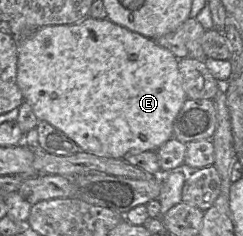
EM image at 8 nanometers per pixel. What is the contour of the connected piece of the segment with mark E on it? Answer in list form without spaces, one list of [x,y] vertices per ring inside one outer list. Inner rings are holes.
[[[88,16],[76,24],[42,26],[26,38],[17,41],[17,85],[22,92],[24,101],[30,104],[38,121],[48,122],[62,131],[82,151],[100,157],[123,159],[128,154],[156,151],[173,138],[173,124],[187,96],[179,73],[179,59],[168,49],[159,46],[154,40],[117,25],[108,18],[94,19]]]

